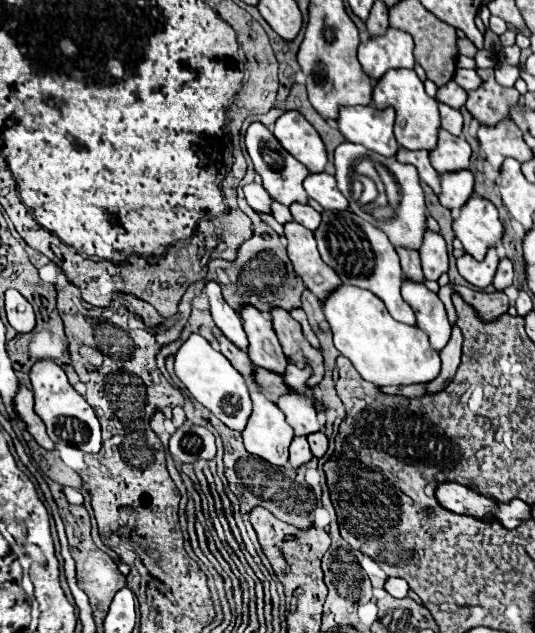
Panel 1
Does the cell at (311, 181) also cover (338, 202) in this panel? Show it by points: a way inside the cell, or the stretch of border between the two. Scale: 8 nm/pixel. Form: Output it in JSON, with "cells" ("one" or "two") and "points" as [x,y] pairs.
{"cells":"one","points":[[328,201]]}

